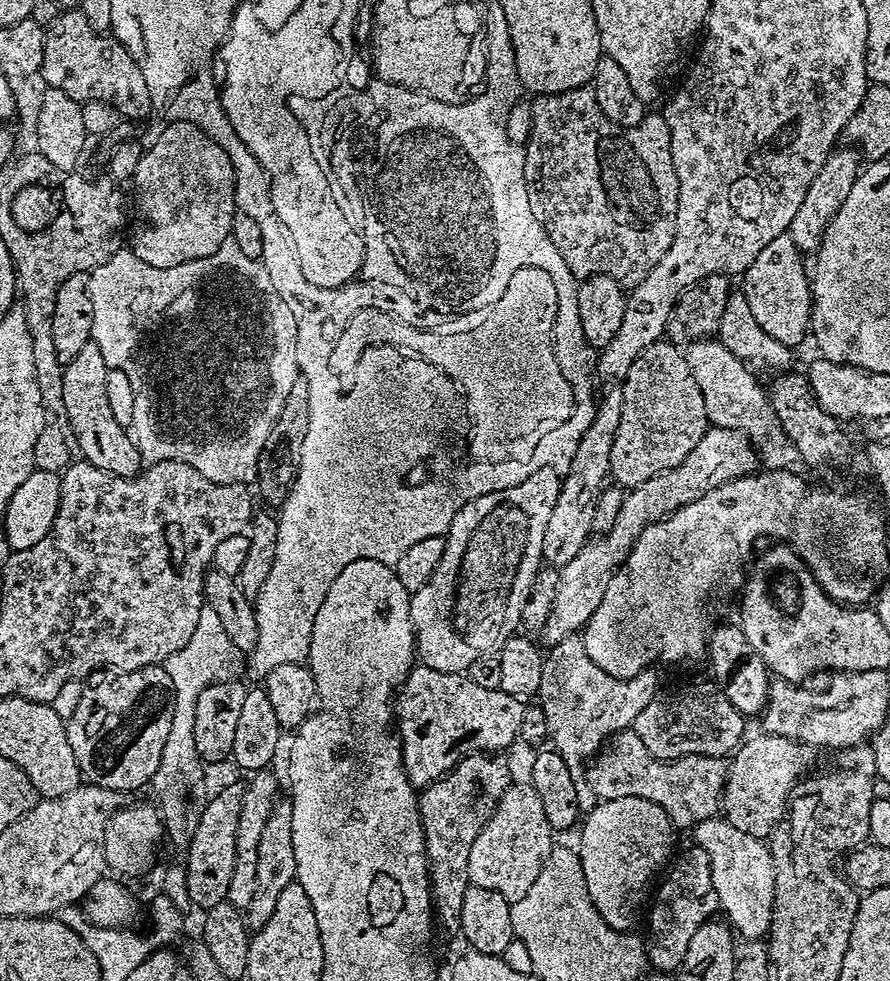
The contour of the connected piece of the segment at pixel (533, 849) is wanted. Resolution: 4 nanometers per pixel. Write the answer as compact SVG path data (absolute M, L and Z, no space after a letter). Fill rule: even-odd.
M528 782L509 784L500 800L495 801L478 838L474 838L474 846L470 846L469 885L494 890L510 902L526 898L526 890L534 886L552 853L552 839L554 833L550 822L546 822L546 810L542 807L542 798L538 798L538 790L534 790Z

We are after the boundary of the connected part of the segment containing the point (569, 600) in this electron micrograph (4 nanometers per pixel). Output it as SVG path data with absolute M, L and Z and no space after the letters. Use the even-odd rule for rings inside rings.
M709 427L694 446L690 454L676 468L652 479L647 479L636 489L625 495L625 505L618 513L618 525L611 527L604 542L599 546L590 540L582 550L559 569L559 580L556 596L547 620L540 626L547 645L557 644L568 636L575 635L588 623L590 615L598 608L606 592L606 586L617 568L624 563L641 530L656 520L664 519L674 510L702 498L710 489L734 480L742 475L753 475L760 466L759 455L752 449L749 436L736 431L730 440L728 429ZM751 448L751 450L750 450ZM618 526L618 527L617 527Z

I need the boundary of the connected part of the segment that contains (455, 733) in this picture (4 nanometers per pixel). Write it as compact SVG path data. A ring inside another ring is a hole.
M414 666L399 685L400 736L404 739L402 763L413 789L423 790L436 780L441 780L450 769L466 756L475 752L500 754L521 735L522 714L526 704L521 697L506 694L499 687L487 689L478 686L468 674L443 672L423 666Z

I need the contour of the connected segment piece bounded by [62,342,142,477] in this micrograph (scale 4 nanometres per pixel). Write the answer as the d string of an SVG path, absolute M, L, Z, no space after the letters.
M89 342L82 346L71 362L63 365L62 413L68 419L71 439L78 452L80 447L79 455L83 459L115 476L133 477L142 468L140 452L135 442L128 437L129 429L120 424L110 410L110 402L106 399L108 369L106 358L102 358L96 343Z

